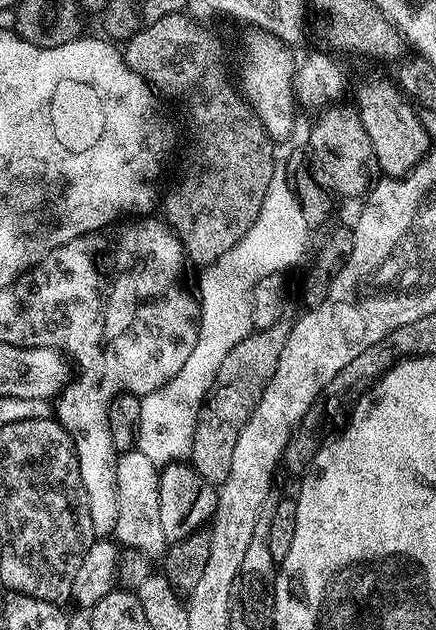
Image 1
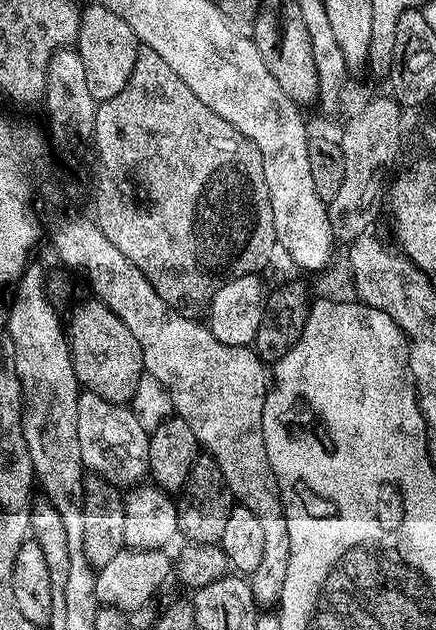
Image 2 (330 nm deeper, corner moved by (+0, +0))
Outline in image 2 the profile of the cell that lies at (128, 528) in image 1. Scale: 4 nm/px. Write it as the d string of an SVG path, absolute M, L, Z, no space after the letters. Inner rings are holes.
M81 391L78 398L78 446L89 473L110 481L121 490L139 485L149 475L149 435L149 429L144 428L138 418L134 418L131 407L111 404L104 398L98 398L98 394Z

